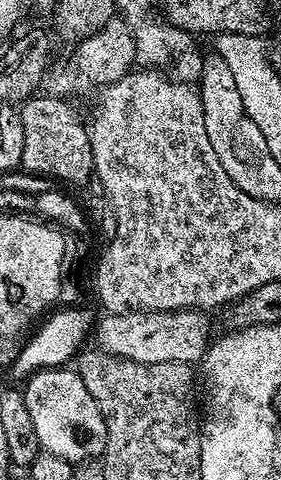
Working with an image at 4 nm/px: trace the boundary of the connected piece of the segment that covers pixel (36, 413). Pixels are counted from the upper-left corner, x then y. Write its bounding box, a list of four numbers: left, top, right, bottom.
[23,367,107,463]

